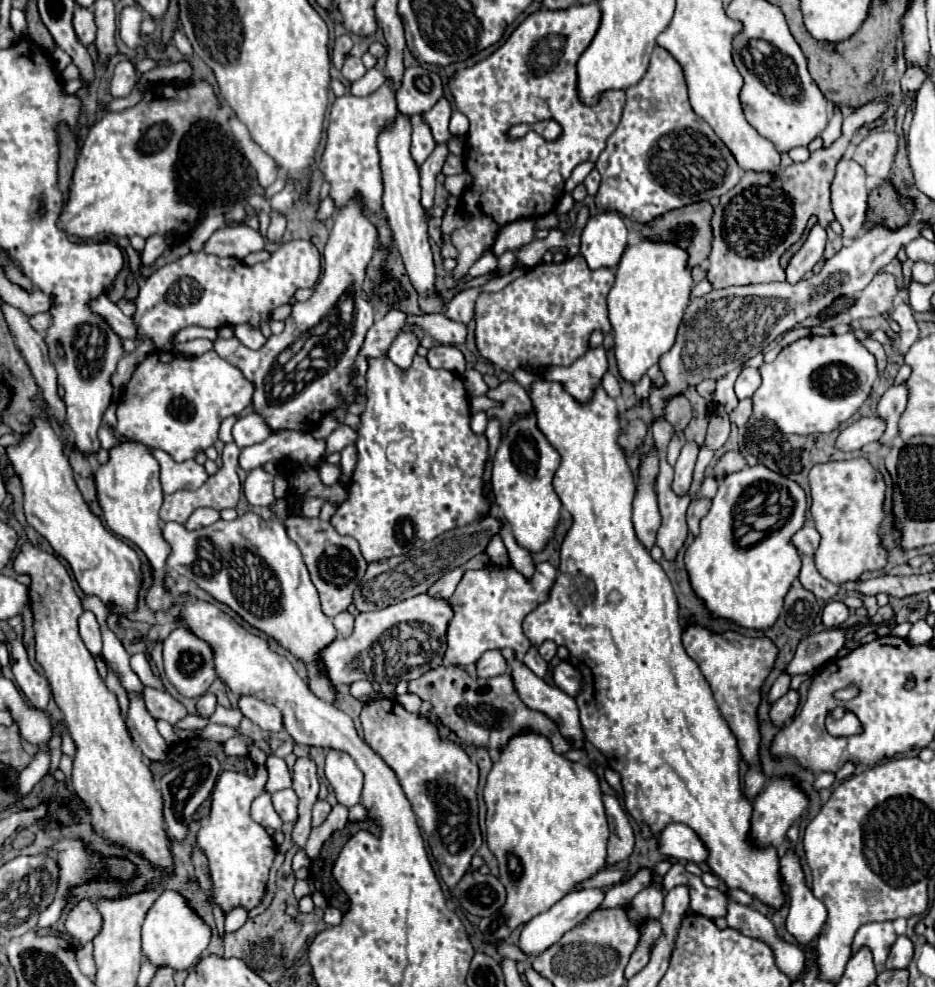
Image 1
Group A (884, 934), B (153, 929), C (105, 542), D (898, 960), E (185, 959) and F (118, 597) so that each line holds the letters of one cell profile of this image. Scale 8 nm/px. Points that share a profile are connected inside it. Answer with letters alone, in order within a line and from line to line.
A
B E
C F
D

